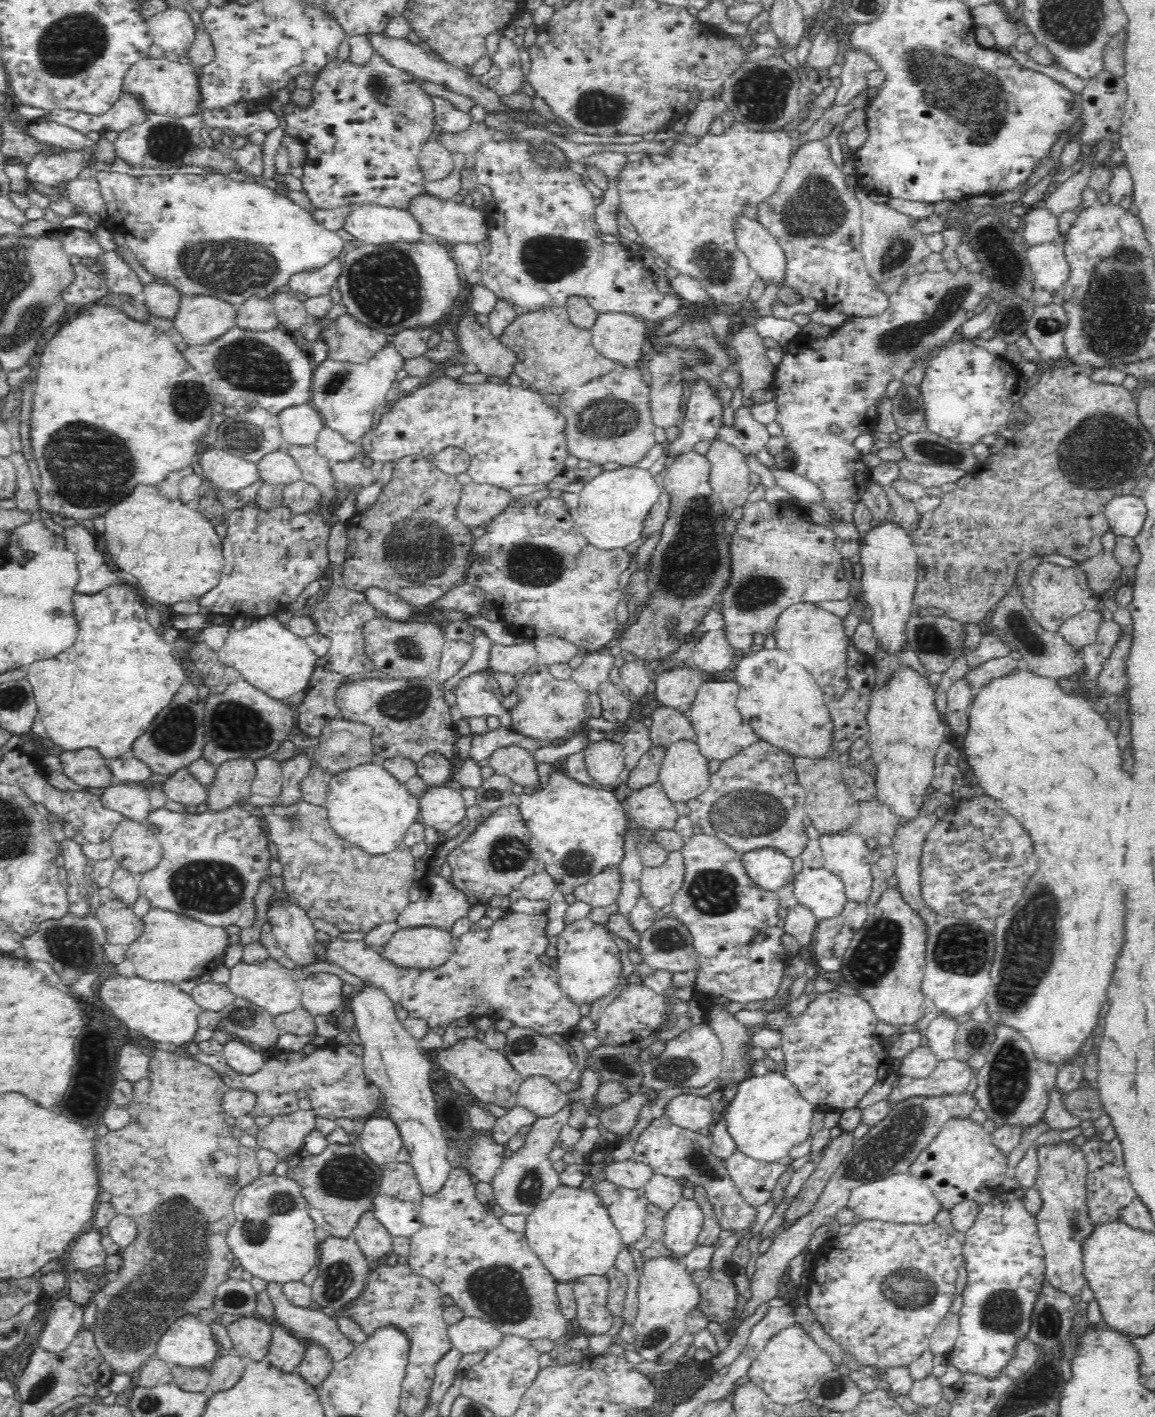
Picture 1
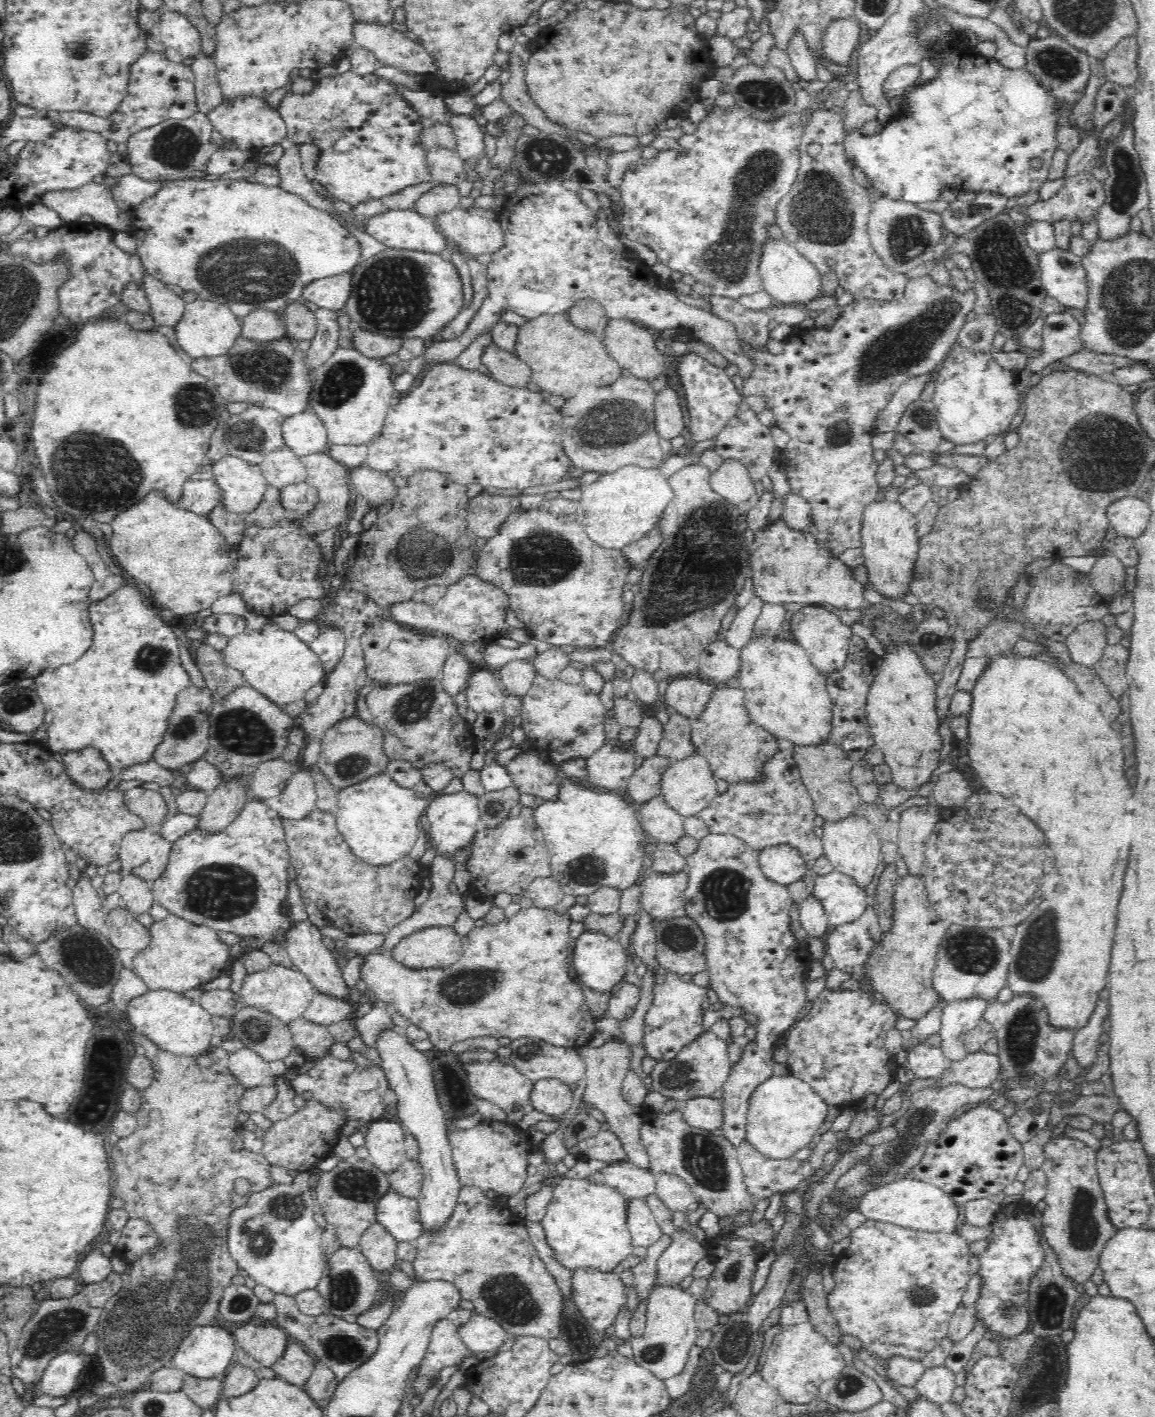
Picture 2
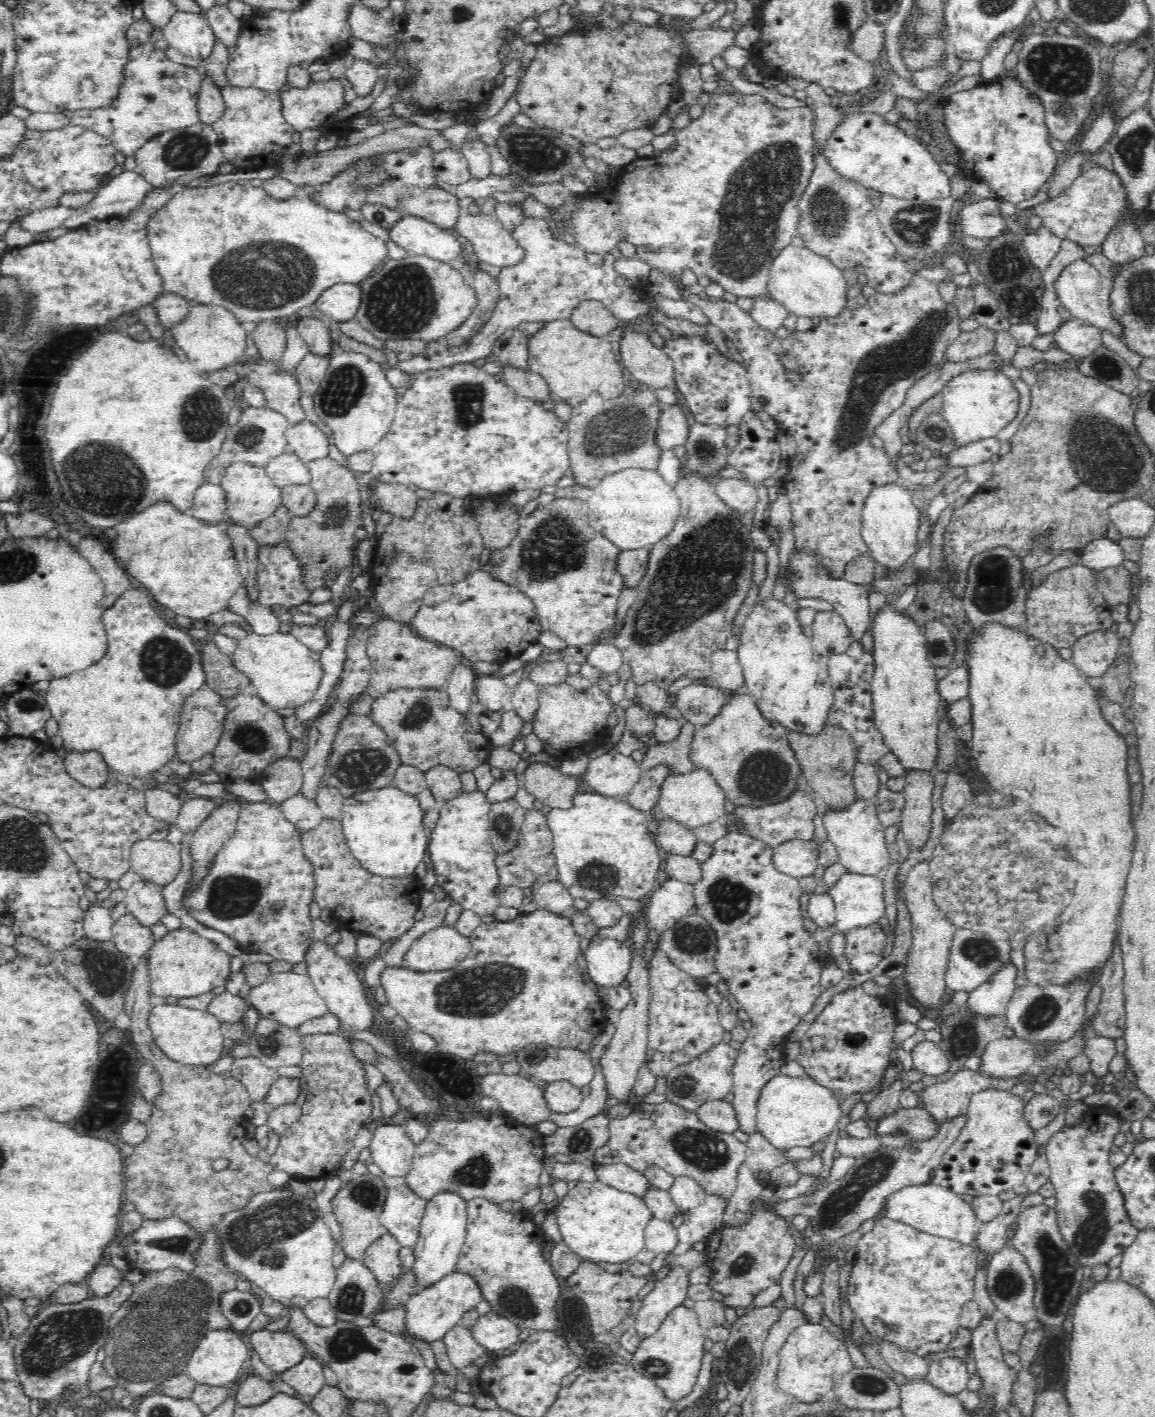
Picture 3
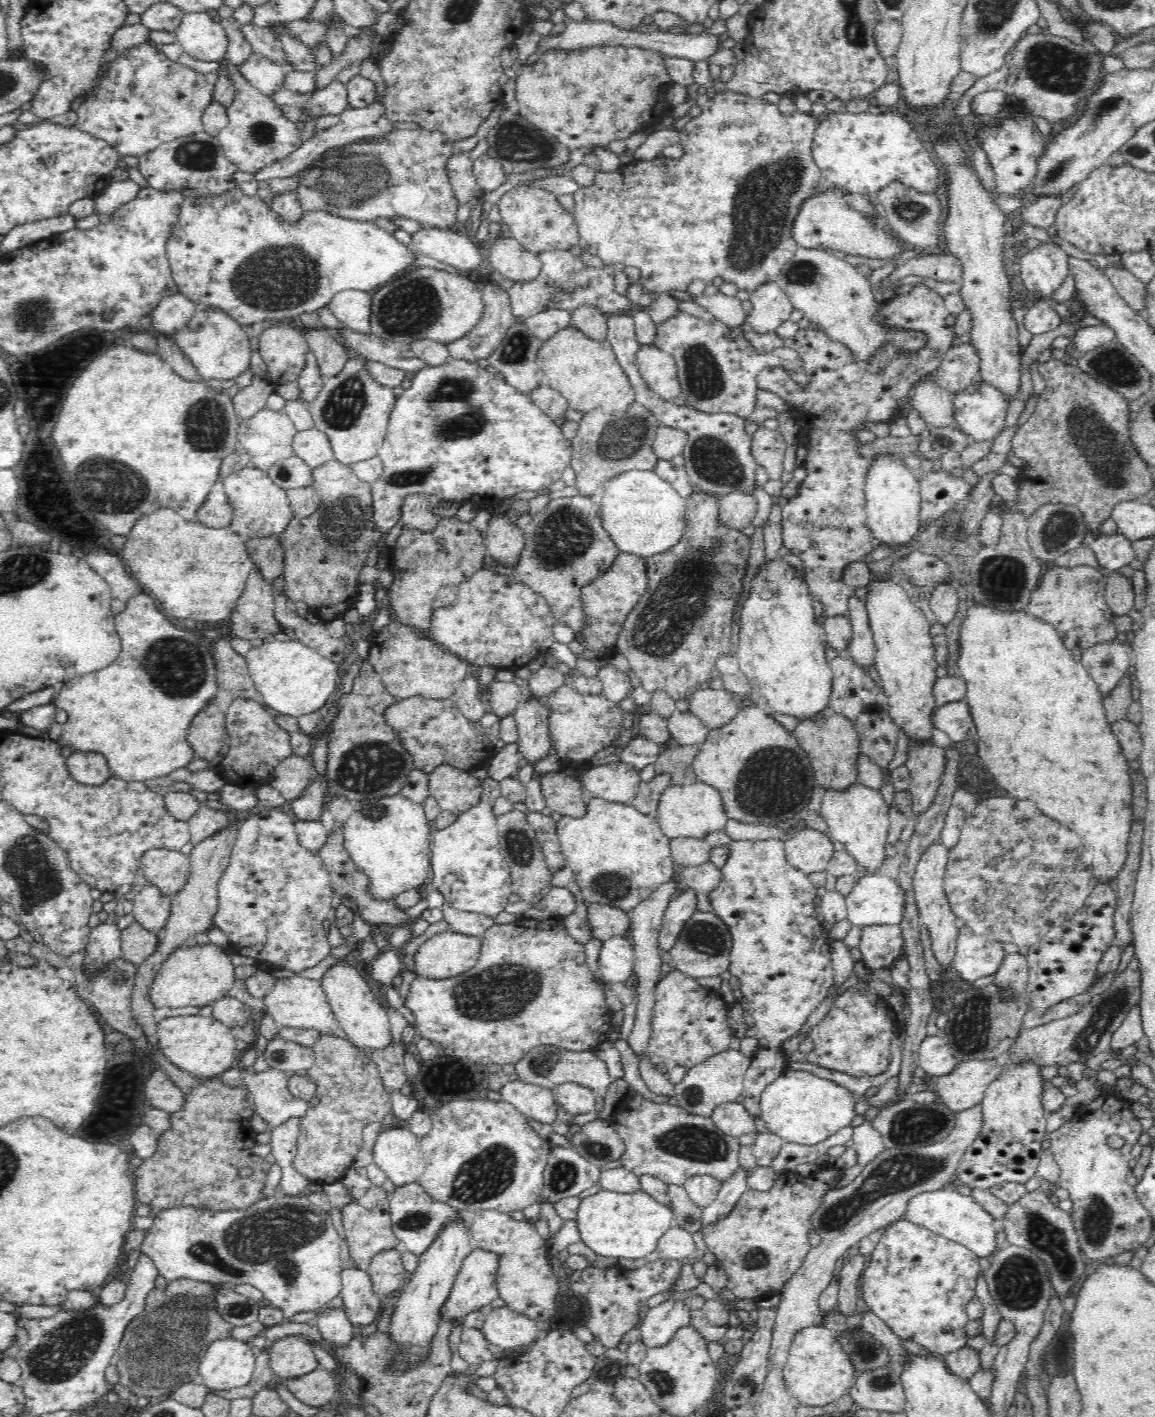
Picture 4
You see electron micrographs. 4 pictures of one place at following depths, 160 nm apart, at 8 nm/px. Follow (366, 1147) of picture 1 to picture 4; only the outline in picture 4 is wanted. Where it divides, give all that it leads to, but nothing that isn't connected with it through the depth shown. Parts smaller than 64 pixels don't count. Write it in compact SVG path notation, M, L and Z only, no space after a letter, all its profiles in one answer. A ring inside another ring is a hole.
M396 1124L379 1132L373 1147L373 1162L396 1187L417 1182L425 1171L418 1137Z

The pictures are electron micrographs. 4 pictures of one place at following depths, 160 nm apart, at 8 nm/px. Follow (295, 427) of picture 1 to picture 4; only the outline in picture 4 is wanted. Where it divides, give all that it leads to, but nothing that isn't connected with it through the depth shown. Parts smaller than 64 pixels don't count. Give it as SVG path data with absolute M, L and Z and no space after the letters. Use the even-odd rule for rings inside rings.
M315 426L296 431L291 447L294 454L304 460L311 469L333 460L333 450L328 435Z

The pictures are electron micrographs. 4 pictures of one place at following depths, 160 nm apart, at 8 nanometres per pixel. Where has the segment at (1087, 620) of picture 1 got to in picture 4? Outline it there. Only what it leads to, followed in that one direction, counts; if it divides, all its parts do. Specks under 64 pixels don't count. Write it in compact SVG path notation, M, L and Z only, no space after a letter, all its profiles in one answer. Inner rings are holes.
M1122 638L1098 641L1083 650L1079 662L1090 679L1098 684L1100 693L1106 694L1105 698L1120 684L1120 677L1132 665L1131 648Z

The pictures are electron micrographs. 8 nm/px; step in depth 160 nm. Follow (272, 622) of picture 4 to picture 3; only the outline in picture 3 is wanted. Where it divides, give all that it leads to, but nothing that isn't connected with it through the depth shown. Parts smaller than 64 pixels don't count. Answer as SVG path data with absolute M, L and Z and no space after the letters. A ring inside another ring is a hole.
M226 518L220 522L221 526L224 526L225 533L231 540L233 548L233 557L237 560L237 565L243 582L248 591L250 591L250 597L257 600L257 590L253 586L253 582L256 580L255 572L257 571L257 546L256 539L252 537L248 528L236 521Z

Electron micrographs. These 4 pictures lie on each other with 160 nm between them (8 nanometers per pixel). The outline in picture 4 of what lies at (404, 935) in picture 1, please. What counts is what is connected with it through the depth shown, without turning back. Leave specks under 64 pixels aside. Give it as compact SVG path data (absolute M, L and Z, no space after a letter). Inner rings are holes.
M445 930L434 934L428 940L424 940L418 950L412 956L412 964L414 964L414 972L421 977L432 977L441 979L442 977L453 977L461 972L467 971L479 957L480 938L468 936L460 932Z

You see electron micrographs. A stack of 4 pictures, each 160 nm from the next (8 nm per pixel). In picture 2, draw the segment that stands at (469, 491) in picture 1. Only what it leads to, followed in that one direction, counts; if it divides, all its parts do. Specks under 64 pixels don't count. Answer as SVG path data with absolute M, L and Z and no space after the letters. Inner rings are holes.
M482 491L467 502L466 524L475 532L476 537L486 539L494 536L502 521L516 510L520 510L517 496L487 494Z

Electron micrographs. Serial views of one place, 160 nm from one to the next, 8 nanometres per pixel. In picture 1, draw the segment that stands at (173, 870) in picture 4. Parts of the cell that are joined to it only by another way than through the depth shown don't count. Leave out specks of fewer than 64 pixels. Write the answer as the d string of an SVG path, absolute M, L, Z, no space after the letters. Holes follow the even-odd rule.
M124 817L108 838L118 866L137 874L153 869L161 859L161 847L146 823Z

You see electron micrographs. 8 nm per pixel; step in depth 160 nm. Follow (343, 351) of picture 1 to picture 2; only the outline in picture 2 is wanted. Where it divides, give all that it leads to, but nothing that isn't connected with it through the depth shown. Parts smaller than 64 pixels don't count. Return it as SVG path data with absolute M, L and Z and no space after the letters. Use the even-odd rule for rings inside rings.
M352 326L352 348L370 359L381 359L399 351L403 339L395 339Z

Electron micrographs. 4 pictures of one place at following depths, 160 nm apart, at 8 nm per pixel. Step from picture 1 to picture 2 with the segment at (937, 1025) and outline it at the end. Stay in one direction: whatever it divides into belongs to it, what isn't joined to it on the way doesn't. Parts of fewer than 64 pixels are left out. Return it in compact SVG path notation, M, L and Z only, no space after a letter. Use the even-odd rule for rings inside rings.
M956 1000L942 1006L939 1014L940 1047L944 1058L957 1061L968 1055L964 1048L964 1034L972 1030L981 1020L984 1007L988 1000Z

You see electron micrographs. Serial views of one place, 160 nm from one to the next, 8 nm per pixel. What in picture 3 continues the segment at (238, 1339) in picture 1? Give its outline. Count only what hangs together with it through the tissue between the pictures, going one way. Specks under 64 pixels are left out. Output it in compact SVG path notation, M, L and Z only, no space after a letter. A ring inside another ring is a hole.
M254 1330L248 1334L252 1350L264 1366L281 1373L296 1364L307 1352L306 1347L292 1333L285 1331Z

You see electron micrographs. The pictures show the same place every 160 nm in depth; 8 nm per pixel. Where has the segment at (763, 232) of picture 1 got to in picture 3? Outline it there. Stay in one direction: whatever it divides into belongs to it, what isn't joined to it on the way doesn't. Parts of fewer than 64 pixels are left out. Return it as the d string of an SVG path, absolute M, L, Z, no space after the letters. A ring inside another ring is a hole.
M791 245L782 248L778 256L769 264L767 280L767 294L779 302L788 313L798 317L830 318L840 316L848 298L846 290L848 284L843 271L834 263L822 258L802 246Z

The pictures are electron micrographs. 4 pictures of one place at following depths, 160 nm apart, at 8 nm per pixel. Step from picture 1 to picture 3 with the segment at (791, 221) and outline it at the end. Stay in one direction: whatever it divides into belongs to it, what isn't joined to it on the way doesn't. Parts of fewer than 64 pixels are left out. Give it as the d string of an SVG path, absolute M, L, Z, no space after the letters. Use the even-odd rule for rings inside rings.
M808 81L806 94L812 105L813 125L811 135L813 138L814 168L810 173L810 181L804 194L798 198L798 224L797 235L804 240L808 251L830 260L840 270L852 269L880 294L894 294L904 290L910 284L915 269L909 266L896 255L894 245L883 233L877 218L875 206L870 199L869 190L862 184L838 184L836 180L849 180L838 173L834 165L830 165L824 146L828 144L830 136L836 132L838 124L844 122L847 112L831 105L825 87L816 81Z

